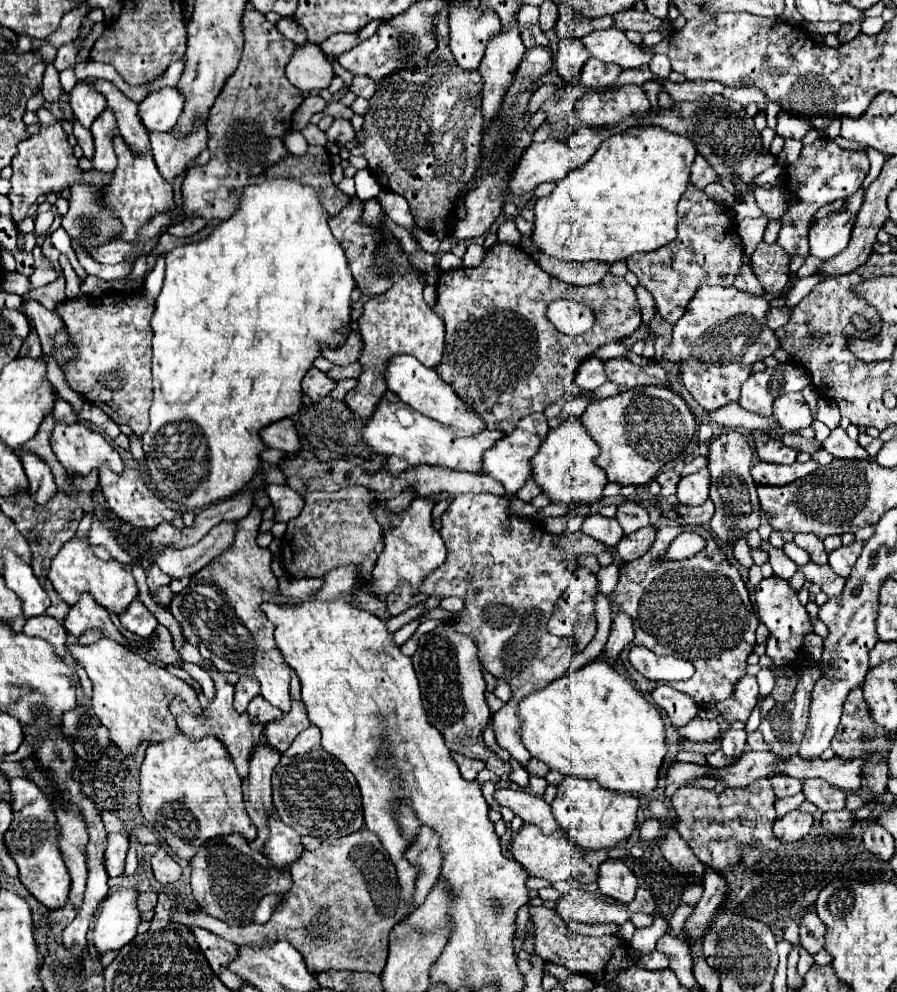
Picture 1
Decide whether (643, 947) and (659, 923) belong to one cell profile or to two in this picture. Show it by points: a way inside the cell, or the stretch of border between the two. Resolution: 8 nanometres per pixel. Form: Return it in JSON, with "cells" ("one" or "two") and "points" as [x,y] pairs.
{"cells":"one","points":[[651,935]]}

